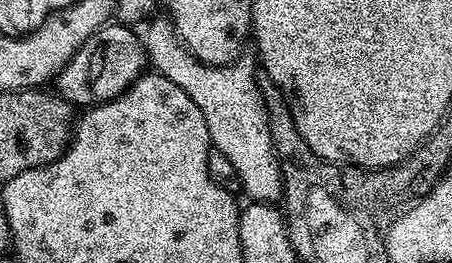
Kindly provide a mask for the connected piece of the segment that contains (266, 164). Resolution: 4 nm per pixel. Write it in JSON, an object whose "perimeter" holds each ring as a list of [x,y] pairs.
{"perimeter":[[[170,17],[154,18],[146,23],[145,33],[150,69],[173,80],[173,84],[177,84],[177,88],[181,88],[181,92],[185,92],[185,96],[201,108],[201,116],[205,116],[205,124],[209,128],[211,146],[220,150],[229,159],[229,164],[233,164],[238,185],[243,185],[244,192],[248,194],[246,197],[253,202],[278,203],[283,197],[283,177],[279,161],[275,158],[265,100],[261,96],[261,88],[257,88],[256,59],[243,56],[229,66],[205,64],[184,48]]]}

